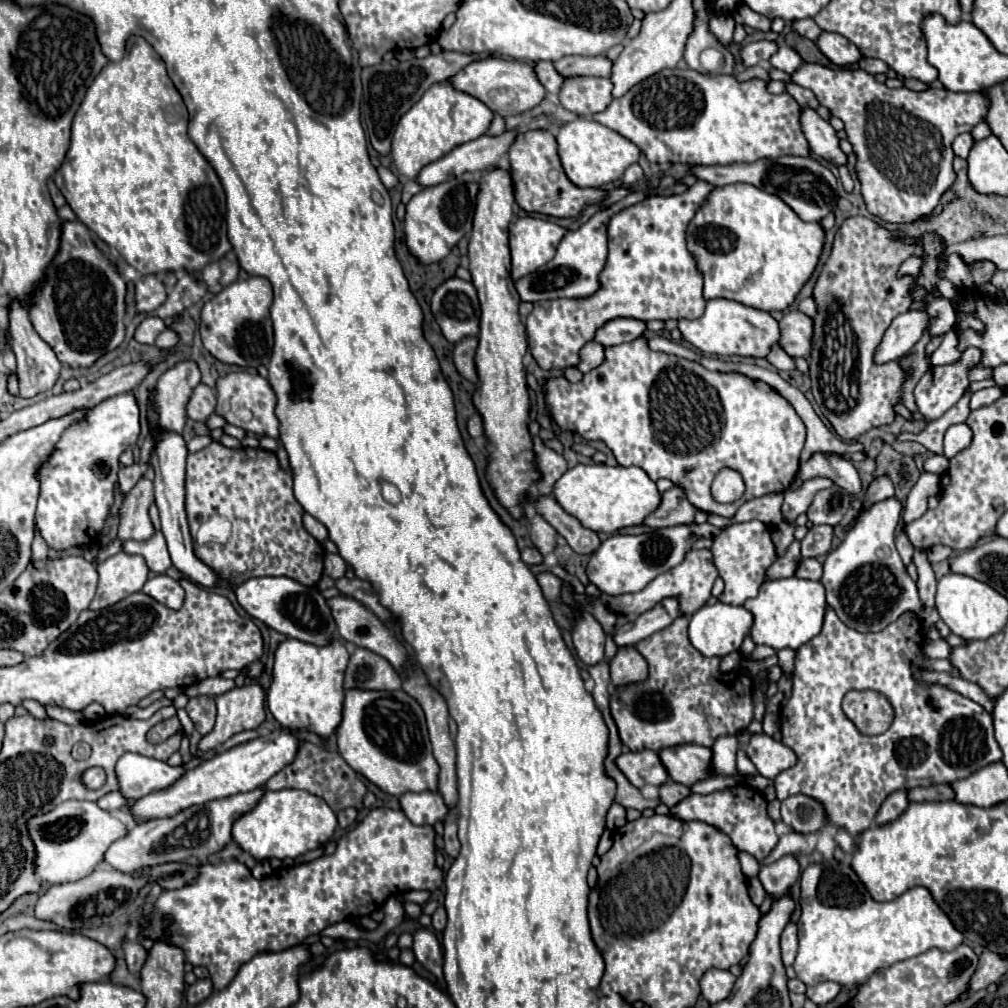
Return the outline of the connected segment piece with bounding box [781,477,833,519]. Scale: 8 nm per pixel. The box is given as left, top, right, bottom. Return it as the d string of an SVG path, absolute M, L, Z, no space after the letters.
M815 477L815 479L807 479L801 483L799 489L791 489L791 491L785 491L785 501L783 501L783 515L785 519L795 519L797 515L805 513L815 497L817 491L821 489L827 489L831 487L833 481L827 479L827 477Z

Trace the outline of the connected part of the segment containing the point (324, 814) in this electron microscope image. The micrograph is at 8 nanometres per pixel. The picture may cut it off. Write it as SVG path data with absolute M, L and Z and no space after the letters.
M281 789L267 791L259 801L257 809L243 815L233 825L233 839L239 847L251 853L255 859L285 859L299 857L305 851L319 849L325 845L337 829L337 815L333 809L317 795L311 795L301 789Z

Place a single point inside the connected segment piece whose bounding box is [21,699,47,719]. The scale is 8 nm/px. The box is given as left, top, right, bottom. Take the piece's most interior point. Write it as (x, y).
(33, 707)

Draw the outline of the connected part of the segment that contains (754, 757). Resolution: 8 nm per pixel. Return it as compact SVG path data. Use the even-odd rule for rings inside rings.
M765 733L751 735L745 753L755 763L757 771L769 779L775 779L781 771L787 771L797 763L797 755L787 745Z

